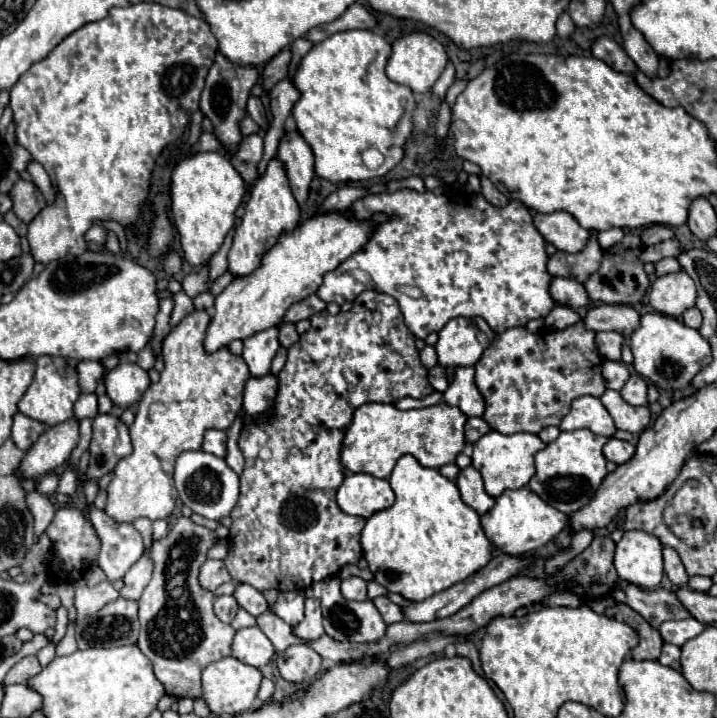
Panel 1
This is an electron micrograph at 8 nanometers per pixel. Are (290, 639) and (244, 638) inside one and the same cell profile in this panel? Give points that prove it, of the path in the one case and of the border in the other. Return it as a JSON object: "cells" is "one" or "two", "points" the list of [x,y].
{"cells":"two","points":[[257,626],[267,635],[276,652]]}

